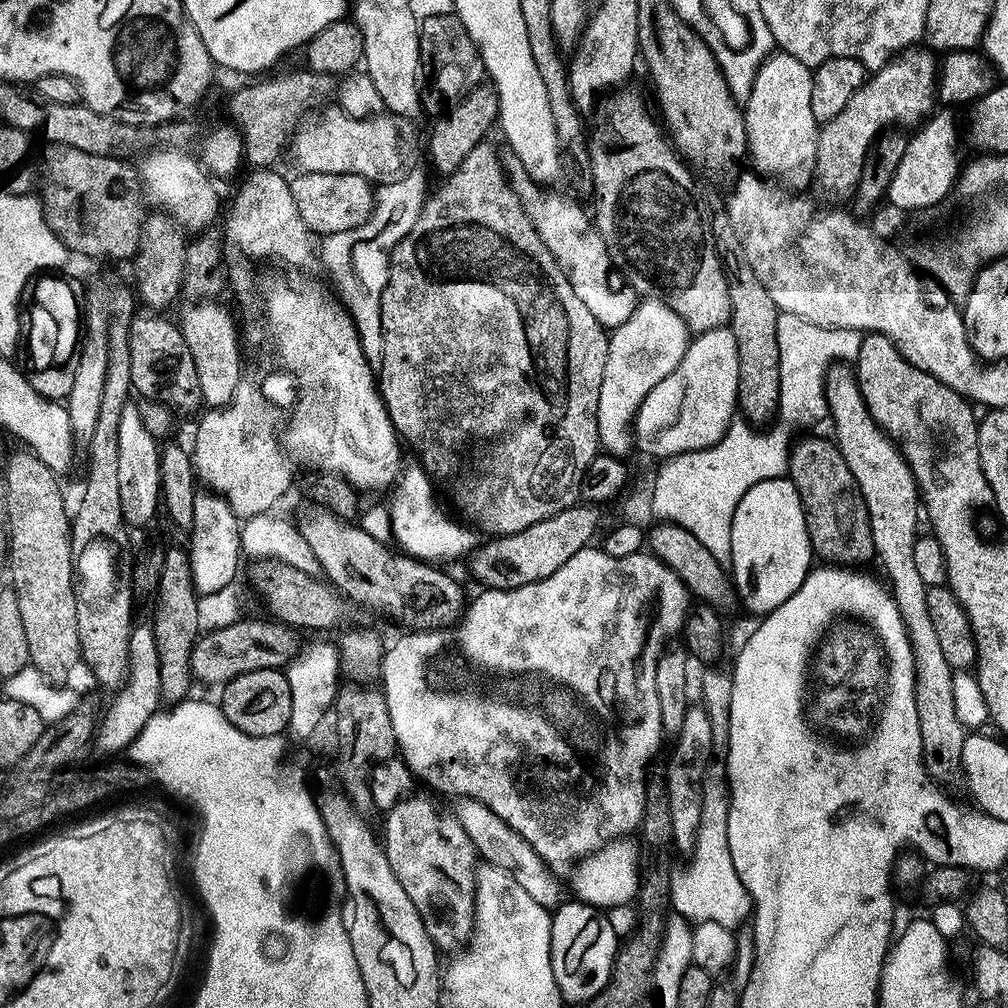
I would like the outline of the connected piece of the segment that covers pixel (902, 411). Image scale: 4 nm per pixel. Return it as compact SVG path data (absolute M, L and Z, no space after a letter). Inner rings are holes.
M869 333L861 339L854 375L868 413L896 444L916 477L919 492L923 488L984 488L984 492L992 492L981 466L978 418L962 395L907 363L893 342L881 334Z

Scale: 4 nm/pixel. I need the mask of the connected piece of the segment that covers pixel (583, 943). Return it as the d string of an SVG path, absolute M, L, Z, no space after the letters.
M572 898L561 903L560 907L552 912L552 933L550 934L550 962L554 970L554 982L558 982L558 990L565 1001L568 1000L577 1006L583 1006L588 1000L593 1000L608 984L611 978L612 967L618 949L616 928L607 920L605 913L599 908L583 904Z

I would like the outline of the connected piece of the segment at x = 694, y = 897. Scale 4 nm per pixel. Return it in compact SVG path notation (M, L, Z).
M702 806L702 818L696 835L696 845L687 857L688 865L681 872L673 871L669 882L671 911L682 915L689 922L718 922L718 926L726 926L733 930L739 929L740 923L753 915L752 895L746 890L742 878L738 878L738 870L734 870L734 858L730 854L728 841L728 806Z

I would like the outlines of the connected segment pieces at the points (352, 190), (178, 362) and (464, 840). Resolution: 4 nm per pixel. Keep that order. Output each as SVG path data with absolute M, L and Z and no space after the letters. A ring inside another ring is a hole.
M300 172L291 177L289 190L302 222L309 232L320 238L362 227L372 214L374 185L358 174Z
M164 314L133 315L128 331L130 342L130 378L137 397L156 400L173 413L192 412L201 407L198 375L186 339L179 327Z
M412 794L405 797L389 809L385 816L387 818L384 832L382 831L382 843L395 877L402 883L402 888L418 910L426 932L436 948L443 953L448 952L447 954L459 951L471 939L475 916L478 853L470 836L446 804L444 806L424 796Z

